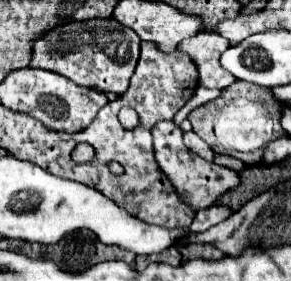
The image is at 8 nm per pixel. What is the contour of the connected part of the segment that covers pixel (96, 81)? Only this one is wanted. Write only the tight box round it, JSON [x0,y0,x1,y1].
[29,18,141,94]

